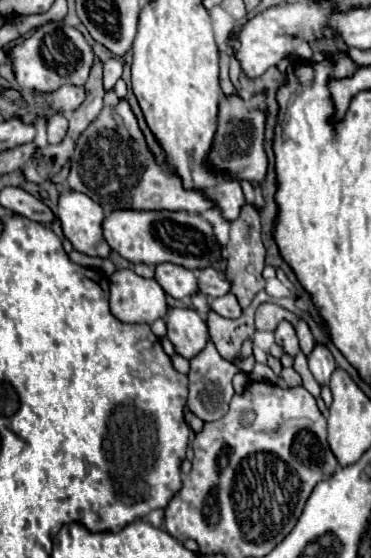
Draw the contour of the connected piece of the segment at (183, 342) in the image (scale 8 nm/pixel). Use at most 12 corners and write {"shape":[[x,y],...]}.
{"shape":[[173,308],[167,338],[185,360],[207,344],[205,320],[193,308]]}

